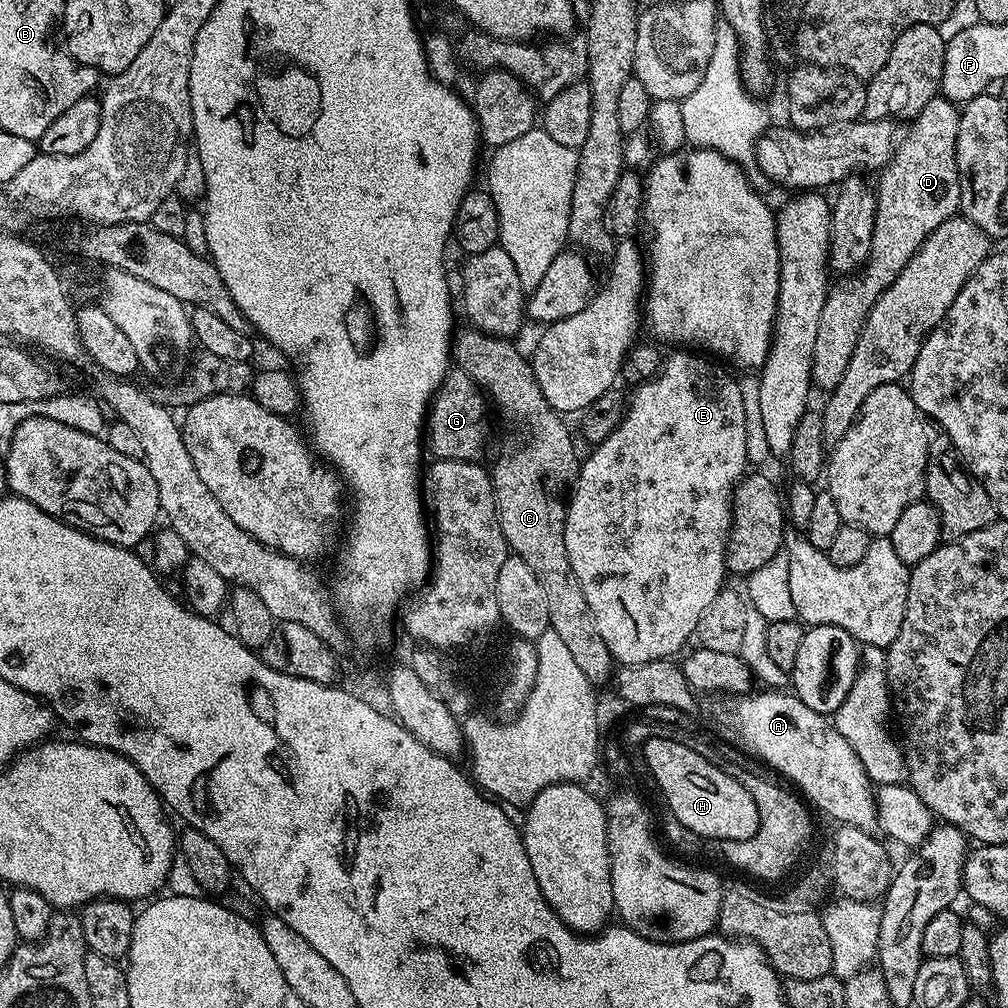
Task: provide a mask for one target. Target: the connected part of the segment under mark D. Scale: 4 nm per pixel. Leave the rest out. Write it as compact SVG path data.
M937 94L922 108L917 116L913 116L907 125L908 133L899 137L894 151L887 164L879 169L880 181L875 181L876 217L872 234L872 249L864 267L839 277L840 280L828 289L828 297L822 306L822 314L818 317L818 334L814 337L812 354L812 382L817 389L830 390L838 386L842 374L846 374L846 362L850 362L850 354L854 354L854 346L858 342L858 334L862 334L862 326L870 314L876 299L898 278L898 274L906 266L906 262L920 249L922 242L931 232L938 230L942 222L960 212L960 179L956 165L956 143L958 142L959 107Z

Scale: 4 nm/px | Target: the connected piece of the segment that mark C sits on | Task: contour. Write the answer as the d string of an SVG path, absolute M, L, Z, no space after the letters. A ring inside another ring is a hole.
M467 331L455 337L455 363L474 378L508 427L496 456L496 465L490 468L502 534L509 549L522 558L522 562L530 566L534 578L538 578L546 594L548 627L570 649L578 670L582 670L594 686L601 686L607 680L609 683L614 676L614 661L606 642L602 642L602 634L598 634L598 626L594 626L594 618L590 618L586 594L582 594L582 586L578 586L578 578L574 578L566 554L566 497L570 482L576 479L578 456L576 460L576 448L564 425L565 417L546 402L534 378L529 357L525 353L523 356L511 339Z

